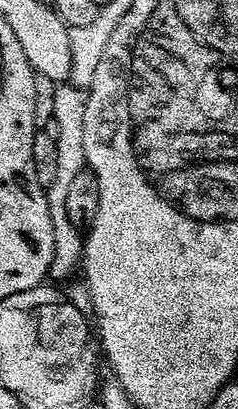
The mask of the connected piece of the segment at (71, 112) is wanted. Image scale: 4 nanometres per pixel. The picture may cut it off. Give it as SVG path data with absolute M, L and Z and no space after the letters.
M71 85L56 86L53 93L53 134L57 141L57 177L51 187L46 188L49 217L53 221L53 257L51 258L50 278L70 280L76 270L80 270L85 254L85 235L80 228L67 219L65 199L69 197L69 185L73 177L87 167L85 157L85 105L86 94Z

